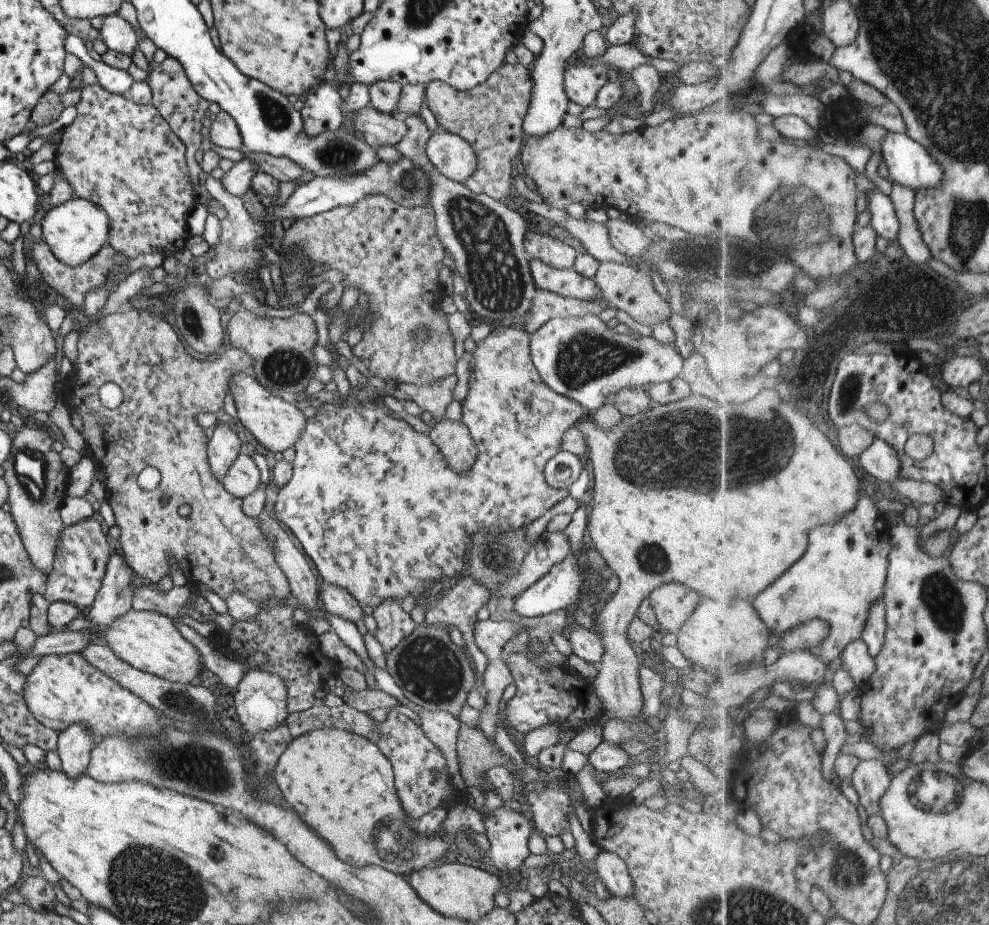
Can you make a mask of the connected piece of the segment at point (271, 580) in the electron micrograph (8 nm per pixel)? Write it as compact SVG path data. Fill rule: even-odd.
M123 307L80 330L73 368L72 376L64 383L64 401L67 409L81 418L79 434L87 454L105 474L105 498L113 510L115 526L119 528L119 538L113 545L123 554L129 568L156 585L163 577L169 576L169 558L175 560L182 574L193 574L193 568L201 568L199 580L223 602L231 593L239 592L257 606L266 607L266 604L275 606L276 602L291 595L289 584L275 562L271 544L259 531L259 522L244 515L241 498L228 493L211 474L206 458L208 440L204 428L195 422L197 414L215 414L222 408L233 374L253 376L253 360L235 347L225 348L215 356L215 360L191 358L166 320L145 310ZM102 382L113 382L121 388L123 400L117 408L101 408L97 390ZM145 466L152 466L160 474L157 488L147 492L141 490L135 480ZM183 504L189 508L187 516L179 516L179 506Z

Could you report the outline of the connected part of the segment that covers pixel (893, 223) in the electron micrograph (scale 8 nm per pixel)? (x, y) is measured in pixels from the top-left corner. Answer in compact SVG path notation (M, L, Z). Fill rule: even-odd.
M877 189L869 193L867 209L872 215L871 224L878 234L889 242L898 240L901 222L890 195L885 196Z

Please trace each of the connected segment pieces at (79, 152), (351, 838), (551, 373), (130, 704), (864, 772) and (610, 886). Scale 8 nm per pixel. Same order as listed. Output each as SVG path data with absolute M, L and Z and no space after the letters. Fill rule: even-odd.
M93 84L93 86L82 85L80 89L79 102L74 105L77 115L68 126L61 129L61 140L56 146L56 155L53 160L56 164L56 169L61 172L63 178L71 186L73 198L89 200L89 202L99 205L104 210L104 213L107 214L109 230L107 230L106 244L111 246L112 250L123 254L127 259L137 258L137 256L149 254L149 252L160 252L165 256L172 256L185 246L185 241L190 237L187 230L187 216L189 216L189 213L197 204L197 196L195 196L193 186L191 186L189 180L189 170L187 170L183 142L177 138L177 135L169 128L167 122L161 118L161 115L153 105L136 104L131 101L128 95L109 94L98 84Z
M327 726L311 730L311 732L305 732L303 736L293 738L277 759L273 777L291 810L303 816L303 804L305 804L307 824L323 840L327 840L327 844L333 848L335 856L341 862L347 862L351 866L377 864L407 880L411 872L423 870L425 866L431 866L433 861L443 857L449 846L454 843L460 827L465 827L475 833L484 834L485 832L479 811L461 802L455 803L453 808L446 812L445 820L441 824L443 834L429 836L429 838L423 836L422 840L418 839L414 835L415 821L409 820L399 804L394 788L392 768L385 755L377 748L376 743L371 743L364 736L351 734L335 727Z
M587 313L573 319L549 319L535 332L528 335L528 347L531 362L537 370L541 382L555 394L570 398L577 402L585 412L593 412L619 390L633 388L633 386L645 386L659 382L669 382L677 377L681 371L681 356L677 354L673 343L661 344L652 336L631 337L618 334L611 328L607 328L598 316Z
M65 653L61 655L43 655L39 658L39 663L29 674L26 675L23 684L23 700L27 710L33 718L43 724L47 729L59 732L65 730L71 724L83 724L87 732L91 734L95 744L103 738L111 738L113 734L125 734L125 736L139 736L139 738L151 738L161 734L164 724L158 723L159 716L152 706L135 696L129 690L119 686L113 678L105 676L97 668L89 666L79 653Z
M881 759L860 761L851 779L852 786L858 793L859 806L865 810L867 816L881 816L881 798L885 796L891 778Z
M599 849L594 858L594 870L592 874L583 872L583 881L589 886L592 877L599 878L609 896L615 898L627 898L633 892L632 880L627 872L625 862L612 852Z

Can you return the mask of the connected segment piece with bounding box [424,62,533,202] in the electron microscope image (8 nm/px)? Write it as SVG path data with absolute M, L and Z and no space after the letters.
M503 62L482 83L471 90L458 91L443 81L434 80L424 86L426 105L440 130L457 134L475 150L477 168L463 182L473 194L487 194L489 198L506 202L512 194L511 170L521 146L521 122L527 114L531 94L529 69L520 63Z

